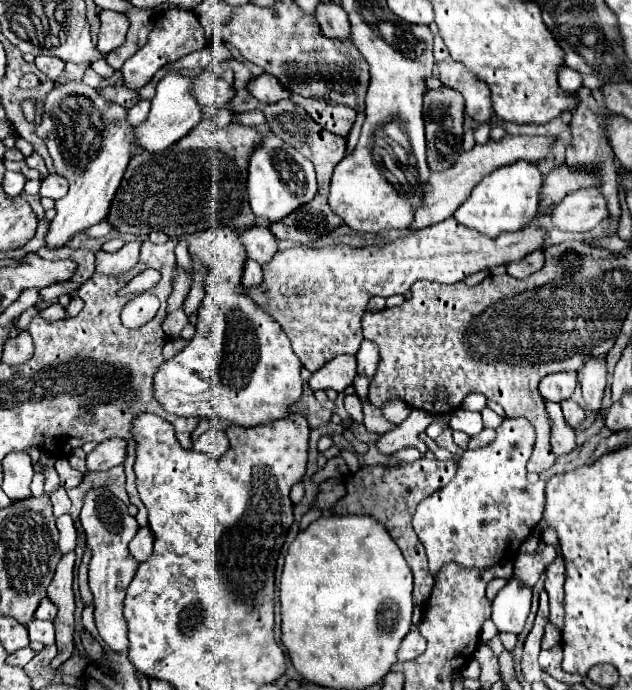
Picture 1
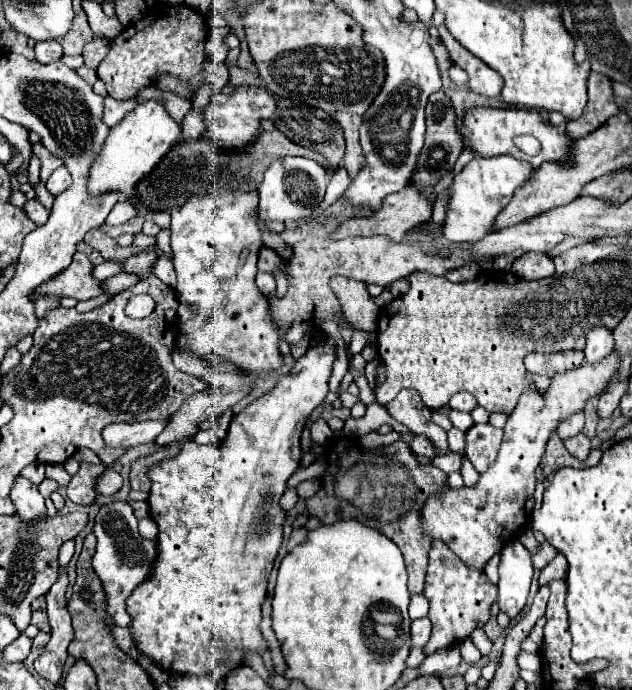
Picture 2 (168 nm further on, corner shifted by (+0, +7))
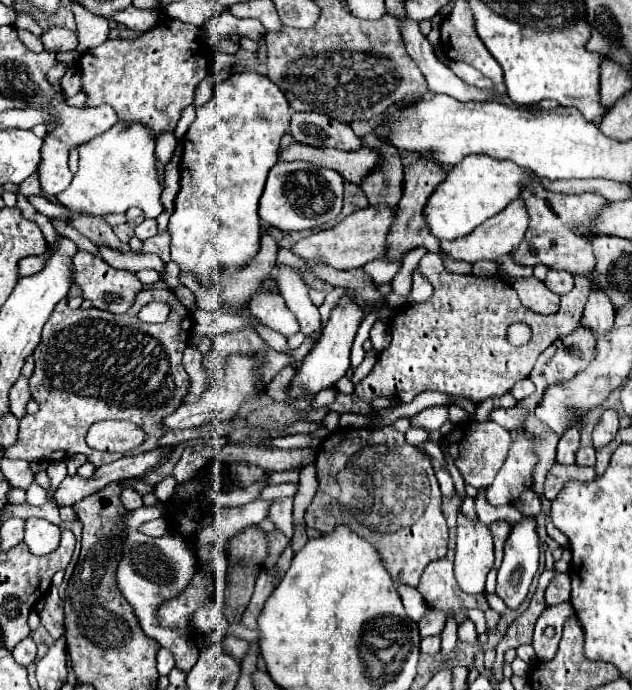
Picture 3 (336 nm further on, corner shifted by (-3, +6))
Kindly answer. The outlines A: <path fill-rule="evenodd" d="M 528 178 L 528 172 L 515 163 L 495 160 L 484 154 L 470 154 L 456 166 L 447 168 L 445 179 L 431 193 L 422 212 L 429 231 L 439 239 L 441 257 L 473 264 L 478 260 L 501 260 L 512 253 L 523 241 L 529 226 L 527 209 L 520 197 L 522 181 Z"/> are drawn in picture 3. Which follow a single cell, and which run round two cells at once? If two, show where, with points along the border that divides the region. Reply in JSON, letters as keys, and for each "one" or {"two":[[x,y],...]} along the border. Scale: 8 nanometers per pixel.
{"A":{"two":[[519,197],[513,199],[503,209],[485,219],[469,233],[453,239],[439,241]]}}

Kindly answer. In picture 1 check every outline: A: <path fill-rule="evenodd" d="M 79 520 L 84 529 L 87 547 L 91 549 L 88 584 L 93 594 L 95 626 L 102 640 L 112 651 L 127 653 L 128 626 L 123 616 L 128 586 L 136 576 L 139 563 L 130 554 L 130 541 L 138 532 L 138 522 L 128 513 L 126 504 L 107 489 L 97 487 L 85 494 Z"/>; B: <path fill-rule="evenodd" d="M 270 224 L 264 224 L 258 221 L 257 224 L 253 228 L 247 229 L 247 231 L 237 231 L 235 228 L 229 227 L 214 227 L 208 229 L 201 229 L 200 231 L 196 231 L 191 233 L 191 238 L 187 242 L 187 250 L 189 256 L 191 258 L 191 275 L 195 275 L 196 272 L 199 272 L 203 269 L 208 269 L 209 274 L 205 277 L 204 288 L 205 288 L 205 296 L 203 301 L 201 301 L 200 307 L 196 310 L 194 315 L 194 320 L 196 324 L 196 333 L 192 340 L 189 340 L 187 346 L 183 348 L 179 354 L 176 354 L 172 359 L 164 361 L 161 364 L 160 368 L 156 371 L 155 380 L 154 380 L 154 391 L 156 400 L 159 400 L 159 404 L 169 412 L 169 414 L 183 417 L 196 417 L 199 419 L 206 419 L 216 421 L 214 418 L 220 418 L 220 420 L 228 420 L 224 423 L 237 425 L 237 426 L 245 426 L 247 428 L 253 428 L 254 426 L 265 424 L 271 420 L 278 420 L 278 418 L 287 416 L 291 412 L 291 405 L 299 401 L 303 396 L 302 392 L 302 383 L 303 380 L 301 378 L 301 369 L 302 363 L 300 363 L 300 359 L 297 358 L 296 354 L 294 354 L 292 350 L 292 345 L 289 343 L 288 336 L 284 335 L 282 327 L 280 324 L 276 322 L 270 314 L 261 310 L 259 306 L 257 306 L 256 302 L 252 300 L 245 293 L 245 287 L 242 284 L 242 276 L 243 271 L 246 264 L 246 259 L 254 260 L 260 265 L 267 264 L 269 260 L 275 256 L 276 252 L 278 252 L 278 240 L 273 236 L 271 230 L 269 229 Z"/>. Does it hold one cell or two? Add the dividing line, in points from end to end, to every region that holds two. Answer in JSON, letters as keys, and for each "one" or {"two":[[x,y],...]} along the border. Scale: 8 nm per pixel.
{"A":"one","B":{"two":[[240,232],[239,238],[247,258]]}}

